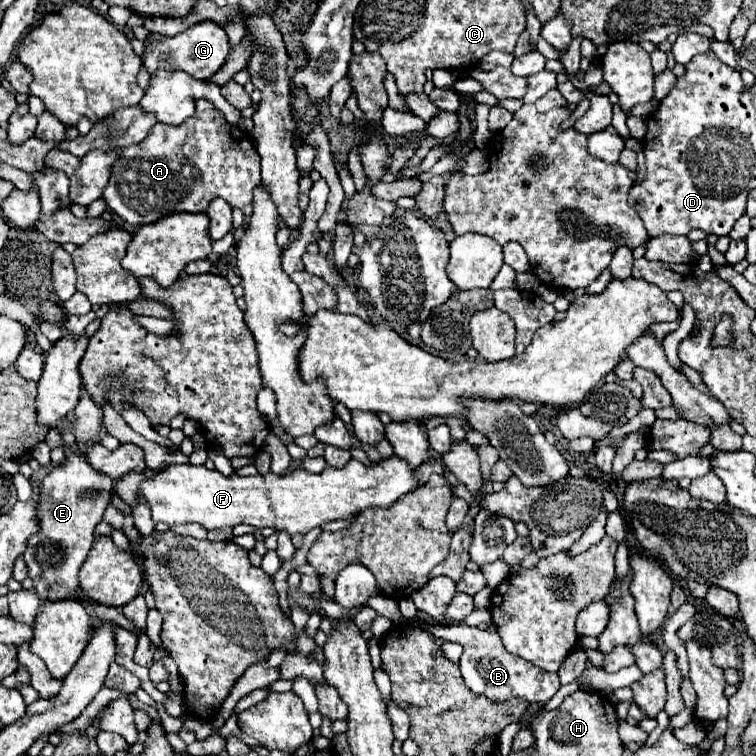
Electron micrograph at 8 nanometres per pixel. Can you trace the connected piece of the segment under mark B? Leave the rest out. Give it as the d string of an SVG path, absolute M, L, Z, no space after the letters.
M464 622L456 626L446 626L446 628L442 626L428 628L428 632L432 632L436 638L462 644L464 652L460 658L460 670L462 670L462 678L466 686L472 692L490 698L492 702L504 702L510 698L526 698L530 704L546 704L560 688L560 678L556 672L538 670L538 666L530 666L530 662L516 658L502 646L502 640L498 638L496 632L470 628Z

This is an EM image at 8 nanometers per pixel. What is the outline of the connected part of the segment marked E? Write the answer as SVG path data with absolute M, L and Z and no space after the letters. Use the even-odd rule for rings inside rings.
M74 442L72 446L64 446L66 462L54 466L52 472L40 482L40 532L34 534L24 552L24 560L28 566L28 576L34 582L34 590L40 602L62 602L68 600L80 586L78 570L86 560L92 542L94 528L102 520L106 506L110 504L112 478L96 472L86 460L84 452L90 444L82 446ZM80 490L96 490L96 498L78 498Z

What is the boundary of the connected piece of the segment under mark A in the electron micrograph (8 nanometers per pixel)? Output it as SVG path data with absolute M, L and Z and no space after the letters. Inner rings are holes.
M198 100L194 116L186 122L178 126L158 122L144 142L128 146L122 152L120 160L112 166L104 198L108 208L128 224L144 226L170 214L203 212L214 198L221 197L232 208L243 211L246 230L253 211L252 197L258 186L262 186L260 156L254 150L252 138L238 126L228 124L208 100Z

